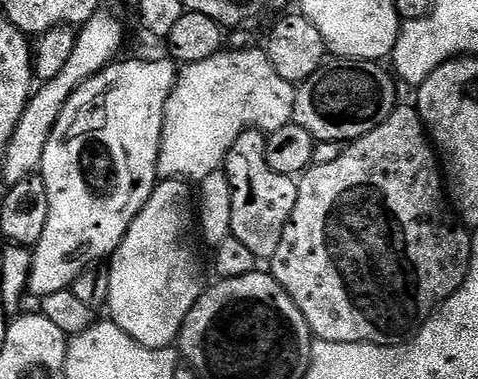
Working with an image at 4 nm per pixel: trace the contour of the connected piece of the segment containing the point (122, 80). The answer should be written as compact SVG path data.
M118 60L116 63L108 65L103 72L97 73L87 83L83 83L67 99L67 107L59 115L51 135L47 139L47 147L43 147L43 159L41 160L40 175L43 183L47 183L47 203L51 203L51 211L47 211L47 227L43 227L43 235L39 243L33 249L33 266L29 276L28 292L35 295L34 298L40 299L51 295L55 291L63 291L70 288L74 279L82 273L83 270L94 263L104 262L112 258L121 245L121 241L127 235L135 215L147 203L147 199L153 194L153 189L157 186L157 160L161 150L161 132L163 131L163 119L165 118L165 104L171 95L174 85L177 84L178 66L172 60L165 61L124 61Z

